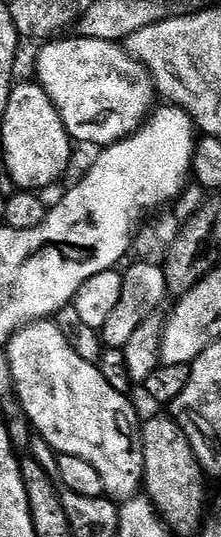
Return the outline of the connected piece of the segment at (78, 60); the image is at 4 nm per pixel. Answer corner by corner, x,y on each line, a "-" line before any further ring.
75,37
41,45
44,47
36,58
35,81
58,108
71,139
89,142
95,148
113,146
143,127
154,109
152,101
158,98
156,85
148,69
120,42

